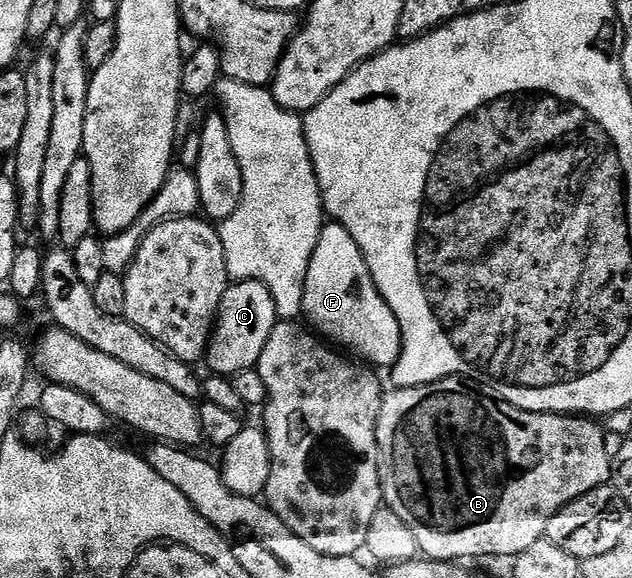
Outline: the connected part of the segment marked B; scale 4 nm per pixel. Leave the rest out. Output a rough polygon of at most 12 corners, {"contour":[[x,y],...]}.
{"contour":[[393,387],[384,504],[429,560],[515,558],[614,476],[595,419]]}

